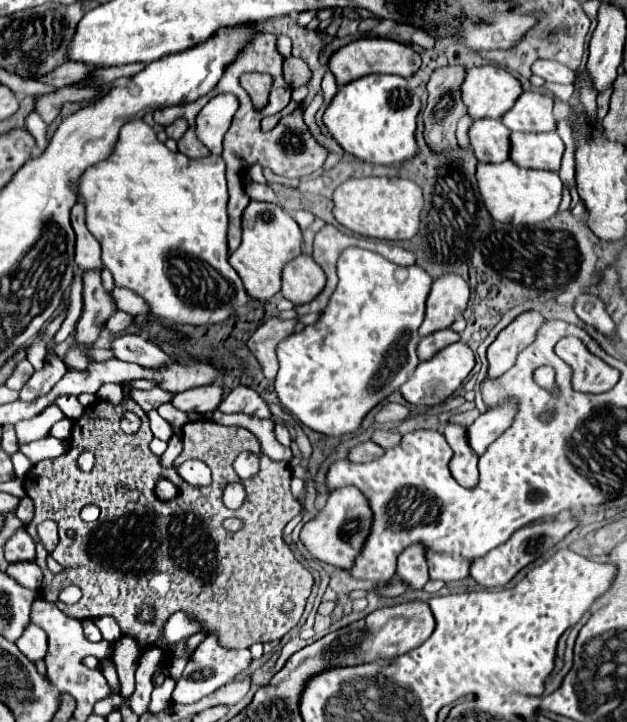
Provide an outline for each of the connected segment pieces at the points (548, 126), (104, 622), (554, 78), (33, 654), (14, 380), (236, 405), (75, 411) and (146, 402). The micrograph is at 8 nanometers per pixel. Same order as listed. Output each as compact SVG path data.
M523 92L503 114L501 122L511 132L553 132L553 98L541 92Z
M99 616L99 618L95 618L95 624L101 630L103 640L107 640L107 642L117 642L119 640L121 628L119 628L119 624L113 616Z
M539 60L533 64L533 74L541 76L545 82L557 82L557 84L573 84L575 72L567 66L555 62L555 60Z
M31 624L25 630L25 636L21 636L21 640L17 640L17 648L35 664L37 660L43 660L47 656L47 634Z
M23 360L23 362L19 362L17 364L17 368L15 368L15 372L11 374L11 378L7 380L7 384L5 386L25 386L25 382L33 376L33 366L27 362L27 360Z
M237 386L237 390L233 390L229 394L229 412L243 412L249 416L257 416L257 418L271 418L271 412L265 404L265 400L247 386Z
M59 396L53 404L59 406L65 412L65 416L71 420L77 420L77 416L81 416L81 412L83 412L83 406L79 404L79 400L75 396Z
M151 388L151 390L133 390L131 398L145 410L157 410L161 404L171 402L173 400L173 392L167 392L163 388Z

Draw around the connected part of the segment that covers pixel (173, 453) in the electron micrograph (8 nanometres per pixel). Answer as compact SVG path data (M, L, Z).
M173 436L168 442L168 448L161 456L161 463L165 467L170 467L174 459L181 453L183 449L182 438L180 436Z

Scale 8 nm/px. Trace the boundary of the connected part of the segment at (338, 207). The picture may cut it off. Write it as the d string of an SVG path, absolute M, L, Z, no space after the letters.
M351 178L333 192L333 218L347 230L379 240L409 240L419 228L421 188L405 178Z

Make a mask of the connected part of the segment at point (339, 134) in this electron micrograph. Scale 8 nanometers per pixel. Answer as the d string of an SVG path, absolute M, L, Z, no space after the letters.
M395 74L361 76L337 90L327 104L323 124L341 148L369 164L403 164L417 154L415 120L419 114L419 96L407 88L407 80Z

